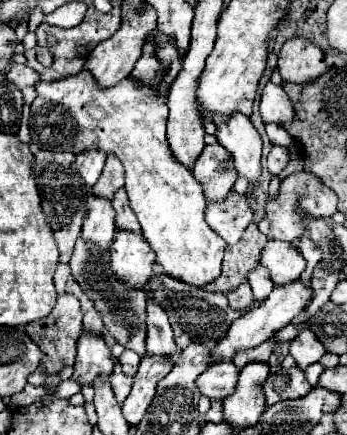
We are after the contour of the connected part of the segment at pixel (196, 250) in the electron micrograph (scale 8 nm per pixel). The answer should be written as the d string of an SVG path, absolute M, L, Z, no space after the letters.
M85 70L77 76L63 78L59 82L39 82L37 98L31 104L31 120L29 120L31 140L43 150L63 150L77 154L85 148L101 148L107 154L111 152L117 154L117 158L123 162L125 168L125 188L129 194L129 204L139 218L143 236L157 254L157 262L171 278L203 288L205 284L211 284L215 282L215 278L219 278L223 250L227 244L207 226L203 218L207 202L199 180L193 176L191 170L187 170L183 164L177 162L177 158L169 148L165 136L165 126L169 116L165 102L167 100L157 98L151 88L143 88L135 84L131 78L125 78L113 88L101 90L95 86L95 80L91 80L91 74L87 74Z

